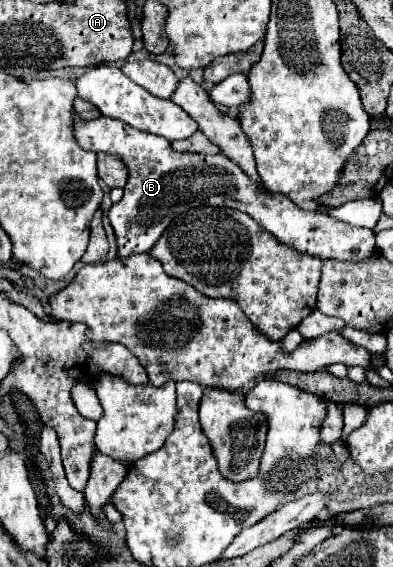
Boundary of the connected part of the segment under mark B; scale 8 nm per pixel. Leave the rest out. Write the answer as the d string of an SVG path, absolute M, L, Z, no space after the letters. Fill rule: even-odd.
M74 117L76 141L88 151L106 151L120 155L130 171L120 203L112 205L108 219L118 239L118 257L130 257L134 253L146 253L160 239L168 223L184 209L200 205L232 207L248 213L262 229L272 233L282 245L292 247L298 253L308 253L322 261L366 261L376 255L374 231L358 229L348 223L336 223L318 211L304 211L288 197L270 191L256 191L240 167L236 167L226 155L198 155L176 153L170 143L158 135L136 131L134 127L102 117L94 121L80 121Z

